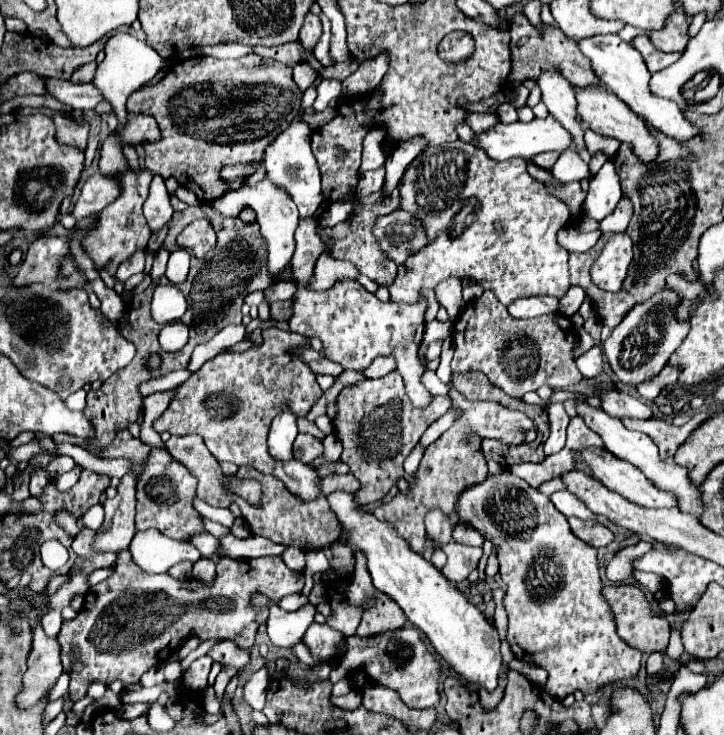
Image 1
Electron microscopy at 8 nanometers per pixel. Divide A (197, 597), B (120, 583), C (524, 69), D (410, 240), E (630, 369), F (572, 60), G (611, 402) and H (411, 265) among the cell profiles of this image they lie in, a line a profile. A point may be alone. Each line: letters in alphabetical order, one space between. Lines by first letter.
A B
C F
D
E
G
H

